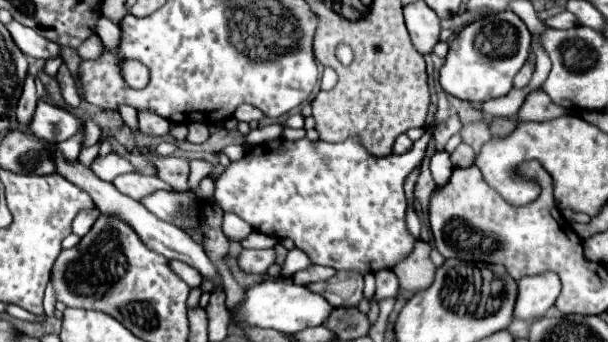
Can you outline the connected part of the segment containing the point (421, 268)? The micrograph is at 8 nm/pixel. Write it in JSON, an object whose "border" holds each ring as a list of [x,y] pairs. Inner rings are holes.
{"border":[[[417,240],[411,256],[393,268],[395,276],[399,278],[401,290],[419,292],[419,290],[427,290],[431,286],[433,276],[435,276],[435,266],[429,258],[429,252],[431,252],[431,246],[423,240]]]}

